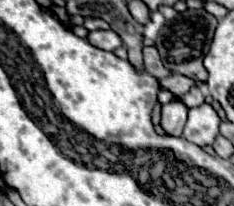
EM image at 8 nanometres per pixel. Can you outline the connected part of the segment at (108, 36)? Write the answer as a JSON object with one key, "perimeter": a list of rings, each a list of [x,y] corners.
{"perimeter":[[[90,31],[86,39],[90,45],[94,45],[102,51],[114,51],[116,47],[122,45],[122,39],[114,31]]]}

